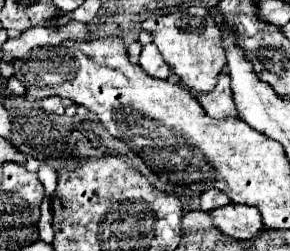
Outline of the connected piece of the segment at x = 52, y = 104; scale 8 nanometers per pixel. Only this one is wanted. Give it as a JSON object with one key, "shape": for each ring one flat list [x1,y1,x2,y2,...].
{"shape":[[50,96,50,98,42,98,40,100,40,106,46,110,46,112,54,112,54,114,64,114,64,106,60,102,58,96]]}

